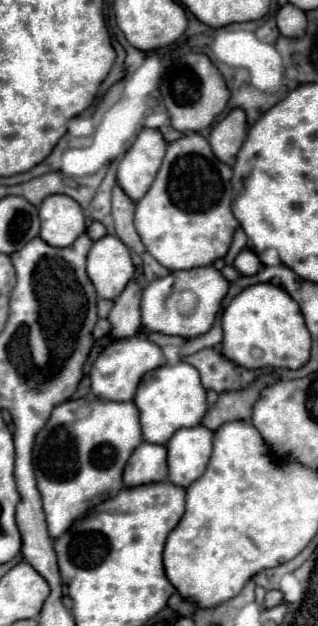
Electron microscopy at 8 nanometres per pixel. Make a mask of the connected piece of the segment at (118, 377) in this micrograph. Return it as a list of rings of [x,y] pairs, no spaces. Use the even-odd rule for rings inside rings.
[[[145,336],[115,340],[93,362],[93,368],[91,368],[91,374],[89,374],[91,394],[95,398],[99,398],[99,400],[119,400],[119,402],[133,400],[141,378],[147,372],[151,372],[151,370],[155,370],[155,368],[159,368],[163,364],[165,364],[165,358],[163,358],[159,346],[149,342]]]

